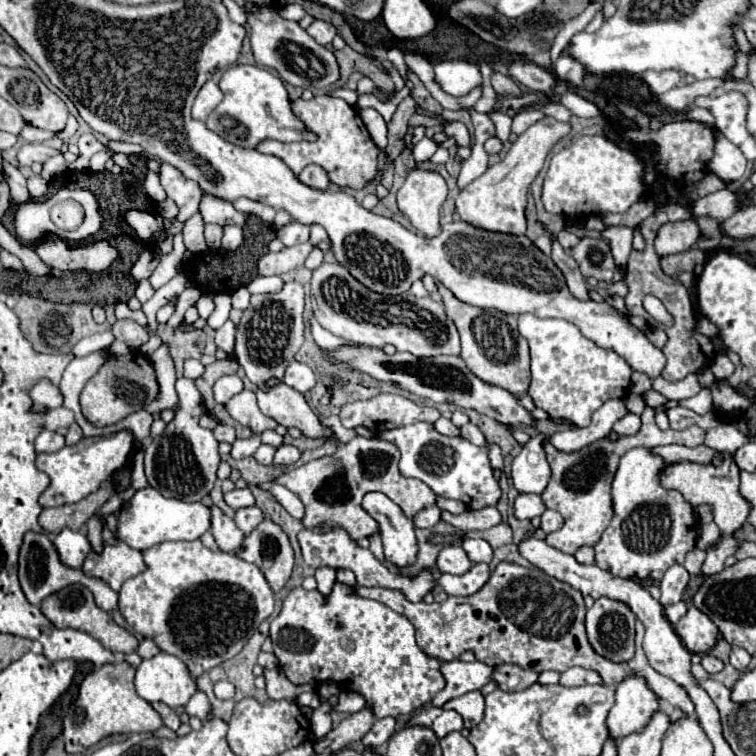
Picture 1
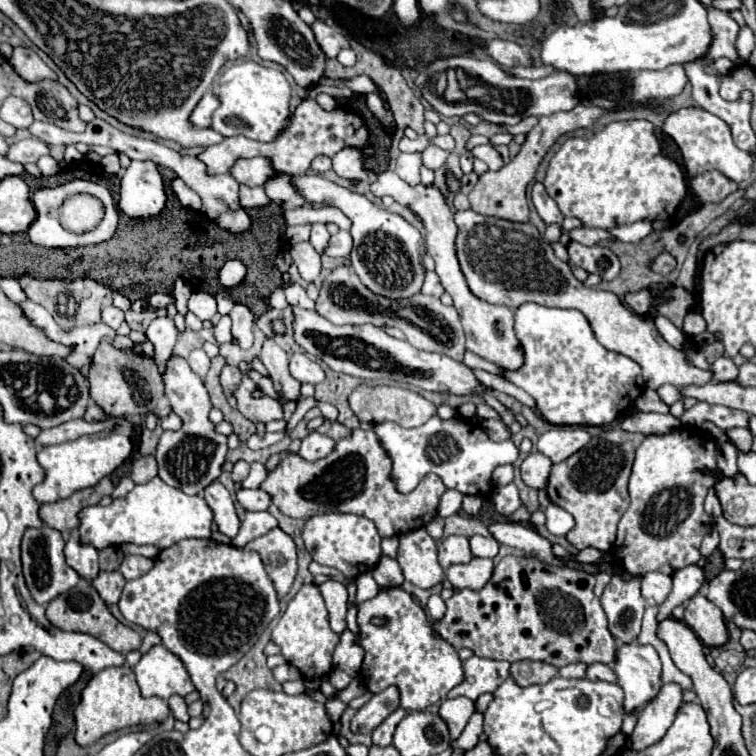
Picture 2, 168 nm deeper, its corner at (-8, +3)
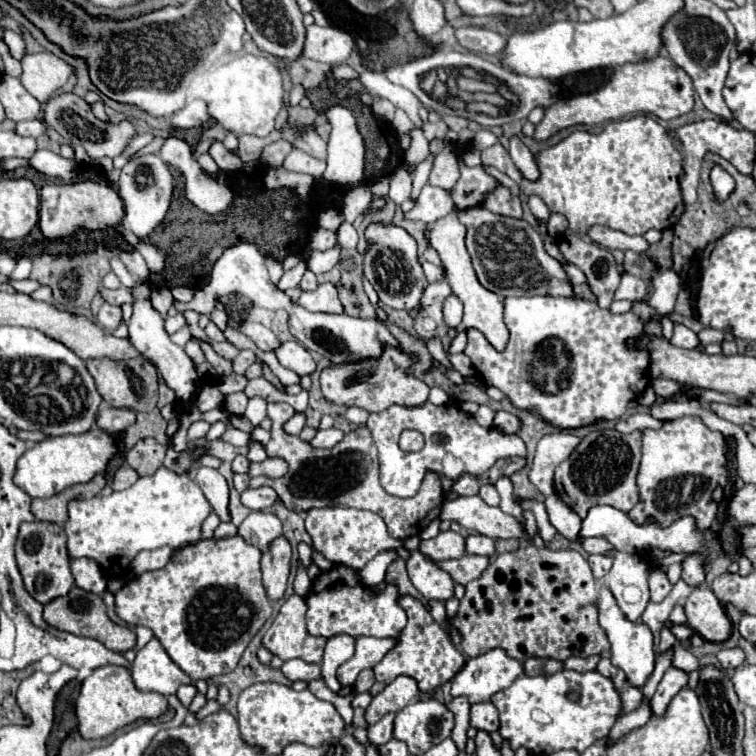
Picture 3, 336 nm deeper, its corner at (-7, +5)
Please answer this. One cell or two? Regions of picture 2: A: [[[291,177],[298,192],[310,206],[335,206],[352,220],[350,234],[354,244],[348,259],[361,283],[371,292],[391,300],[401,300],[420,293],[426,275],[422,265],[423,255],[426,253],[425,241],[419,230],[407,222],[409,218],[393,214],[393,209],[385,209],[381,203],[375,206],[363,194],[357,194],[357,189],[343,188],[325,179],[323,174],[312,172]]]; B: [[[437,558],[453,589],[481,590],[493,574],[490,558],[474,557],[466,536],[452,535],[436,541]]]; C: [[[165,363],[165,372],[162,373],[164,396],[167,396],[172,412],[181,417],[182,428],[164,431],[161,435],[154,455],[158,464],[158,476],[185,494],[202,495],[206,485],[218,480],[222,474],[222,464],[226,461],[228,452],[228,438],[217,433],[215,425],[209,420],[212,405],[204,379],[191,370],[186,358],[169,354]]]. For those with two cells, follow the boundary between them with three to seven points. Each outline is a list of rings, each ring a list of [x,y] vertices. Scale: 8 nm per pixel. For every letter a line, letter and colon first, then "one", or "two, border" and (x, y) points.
A: one
B: two, border (473, 557), (464, 563), (453, 563), (445, 569)
C: one

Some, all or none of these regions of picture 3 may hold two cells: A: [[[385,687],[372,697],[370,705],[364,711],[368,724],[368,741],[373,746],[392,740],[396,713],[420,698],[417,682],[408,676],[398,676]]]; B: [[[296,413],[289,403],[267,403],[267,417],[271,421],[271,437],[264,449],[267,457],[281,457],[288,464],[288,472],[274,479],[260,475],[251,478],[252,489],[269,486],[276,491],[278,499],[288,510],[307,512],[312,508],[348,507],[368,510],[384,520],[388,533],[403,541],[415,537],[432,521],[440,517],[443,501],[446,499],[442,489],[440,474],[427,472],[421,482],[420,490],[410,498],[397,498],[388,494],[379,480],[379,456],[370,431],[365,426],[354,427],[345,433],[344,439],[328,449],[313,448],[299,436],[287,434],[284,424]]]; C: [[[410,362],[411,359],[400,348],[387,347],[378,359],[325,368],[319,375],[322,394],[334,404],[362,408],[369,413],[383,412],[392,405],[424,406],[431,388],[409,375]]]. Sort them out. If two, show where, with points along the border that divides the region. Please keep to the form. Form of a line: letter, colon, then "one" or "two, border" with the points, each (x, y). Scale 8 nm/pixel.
A: two, border (395, 713), (389, 711), (374, 723), (368, 725)
B: one
C: one

